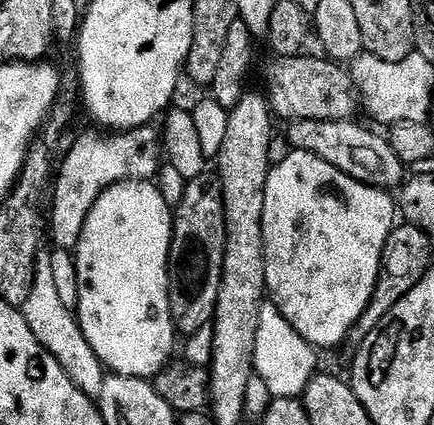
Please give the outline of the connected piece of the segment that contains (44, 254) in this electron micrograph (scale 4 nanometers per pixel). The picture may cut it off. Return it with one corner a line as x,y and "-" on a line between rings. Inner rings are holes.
49,247
36,250
28,295
21,303
22,314
44,352
53,355
61,369
69,376
70,381
87,393
98,388
105,375
105,369
93,349
89,347
88,341
84,339
76,316
72,310
63,305
58,296
55,283
53,283
55,277
53,277
51,261
49,261
53,252
54,250
-
46,317
55,318
52,321
43,321

